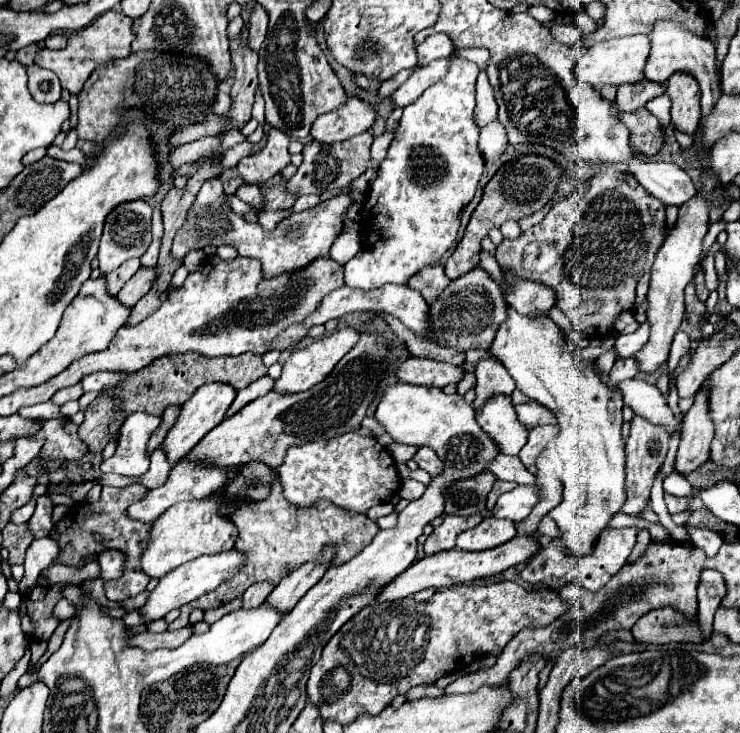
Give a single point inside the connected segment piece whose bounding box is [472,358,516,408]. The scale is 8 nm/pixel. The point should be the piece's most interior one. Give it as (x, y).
(493, 378)

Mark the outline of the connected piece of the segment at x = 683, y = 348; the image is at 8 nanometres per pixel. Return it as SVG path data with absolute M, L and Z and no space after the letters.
M678 330L678 332L676 332L676 336L674 336L674 342L672 342L672 350L670 350L670 356L668 356L670 376L672 376L672 370L676 368L676 364L678 364L680 356L682 356L682 354L686 354L686 352L690 350L690 346L692 346L692 342L690 342L690 336L688 336L686 332Z

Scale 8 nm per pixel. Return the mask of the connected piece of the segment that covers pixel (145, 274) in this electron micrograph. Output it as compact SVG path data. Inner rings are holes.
M140 268L130 278L130 282L126 282L126 286L118 292L118 300L128 306L134 306L144 294L148 294L152 284L156 282L156 276L156 268Z

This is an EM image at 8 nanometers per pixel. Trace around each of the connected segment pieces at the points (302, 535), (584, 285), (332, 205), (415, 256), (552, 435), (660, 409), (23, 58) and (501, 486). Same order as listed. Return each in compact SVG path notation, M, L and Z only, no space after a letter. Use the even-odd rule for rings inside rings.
M280 482L274 484L270 498L266 498L262 502L240 504L238 508L226 508L224 514L228 514L230 520L240 530L236 548L242 552L248 552L252 558L250 558L250 562L246 562L246 566L242 568L242 574L238 574L238 578L232 578L230 582L224 582L222 586L218 586L218 590L190 602L190 604L184 604L180 608L180 612L182 612L180 618L170 624L170 630L188 626L190 610L220 608L220 604L228 604L230 600L238 598L250 584L268 580L276 586L284 578L284 574L322 556L324 548L330 544L336 550L330 564L332 566L344 564L344 562L352 560L360 550L364 550L380 530L378 524L372 522L368 516L346 514L346 510L338 510L338 506L334 506L330 502L320 502L318 506L310 506L310 510L298 510L298 506L290 506L290 502L284 502Z
M608 168L556 202L544 220L522 232L520 238L504 240L496 250L496 260L502 270L510 270L516 278L552 288L558 298L558 308L570 316L576 330L592 338L606 338L612 334L614 320L620 312L634 310L636 284L650 270L666 238L664 210L666 206L650 196L632 174ZM540 244L556 246L558 260L554 266L548 264L548 256L540 250ZM576 300L600 302L600 310L590 316L580 316Z
M210 178L202 184L192 208L188 210L184 226L176 232L170 256L184 260L184 256L190 250L202 250L206 246L222 246L230 244L238 250L240 256L256 258L262 262L262 270L266 276L298 270L306 266L306 262L312 262L312 258L326 256L334 238L340 234L344 216L348 214L350 206L356 204L352 198L352 188L348 192L342 192L326 202L320 202L318 206L304 210L304 212L294 212L274 230L264 230L258 222L246 222L242 216L234 214L230 206L226 204L226 196L222 190L222 180L220 178Z
M454 58L448 74L404 108L388 156L382 160L362 208L362 222L378 238L346 262L344 282L348 286L374 290L388 282L406 284L422 268L438 262L454 244L460 212L474 198L484 170L478 146L480 128L474 120L478 72L476 64Z
M555 425L534 426L528 432L528 442L520 450L520 460L526 464L528 470L534 472L536 458L546 450L546 444L552 442L559 434L559 428Z
M632 378L628 382L618 384L616 388L622 392L624 404L628 404L636 414L642 414L654 424L664 424L670 434L674 432L674 428L678 426L678 420L674 418L672 410L668 408L668 402L664 400L662 392L656 386L644 380Z
M31 44L23 49L20 49L16 53L15 60L18 60L24 66L30 66L34 64L34 56L40 52L41 49L38 47L38 44Z
M498 480L498 482L494 484L494 488L490 490L490 494L488 494L486 508L488 508L488 510L492 510L492 508L494 508L494 504L496 504L496 500L498 500L498 496L500 496L500 494L504 494L504 492L508 492L508 490L514 490L516 486L518 486L516 482L502 482L502 480Z

